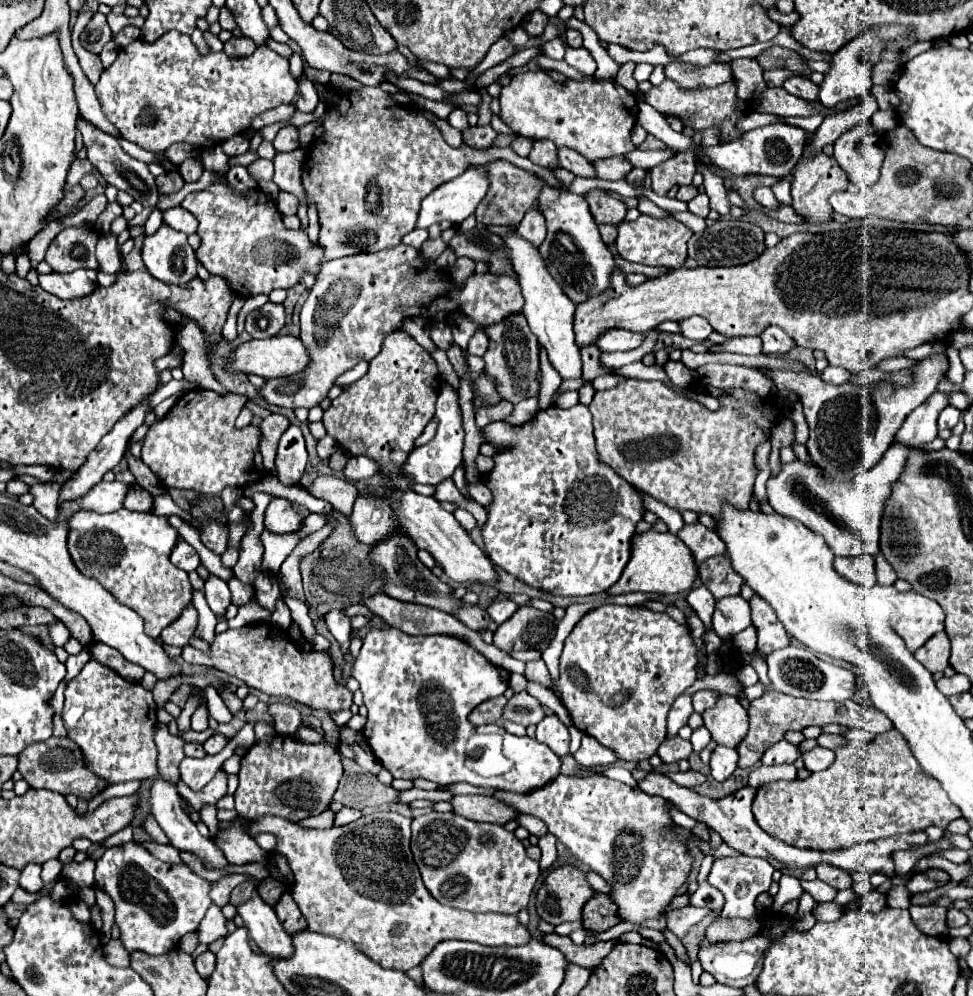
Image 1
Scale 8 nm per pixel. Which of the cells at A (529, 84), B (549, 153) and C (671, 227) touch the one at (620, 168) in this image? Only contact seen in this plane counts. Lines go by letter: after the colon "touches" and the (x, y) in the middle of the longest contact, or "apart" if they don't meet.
A: touches (609, 158)
B: apart
C: apart

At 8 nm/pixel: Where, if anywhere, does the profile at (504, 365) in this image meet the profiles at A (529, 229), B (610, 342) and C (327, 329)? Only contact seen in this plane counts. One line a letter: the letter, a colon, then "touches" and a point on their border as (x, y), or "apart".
A: apart
B: apart
C: touches (503, 320)

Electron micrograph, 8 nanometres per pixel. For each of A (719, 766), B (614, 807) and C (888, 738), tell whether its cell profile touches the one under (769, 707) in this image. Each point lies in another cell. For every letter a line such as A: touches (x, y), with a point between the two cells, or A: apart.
A: touches (738, 757)
B: apart
C: touches (884, 732)

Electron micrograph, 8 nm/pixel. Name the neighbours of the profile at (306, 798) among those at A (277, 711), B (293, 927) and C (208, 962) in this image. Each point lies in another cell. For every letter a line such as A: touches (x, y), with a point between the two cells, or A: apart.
A: touches (284, 735)
B: apart
C: apart

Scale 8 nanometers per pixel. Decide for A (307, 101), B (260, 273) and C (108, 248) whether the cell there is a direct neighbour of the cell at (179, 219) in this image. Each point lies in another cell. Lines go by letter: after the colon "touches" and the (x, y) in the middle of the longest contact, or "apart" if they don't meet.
A: apart
B: touches (192, 214)
C: apart

